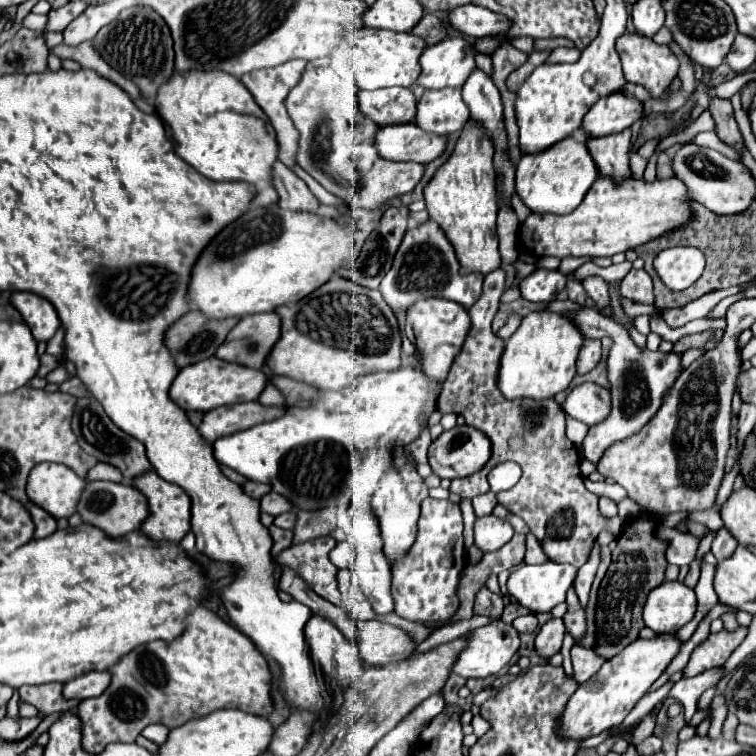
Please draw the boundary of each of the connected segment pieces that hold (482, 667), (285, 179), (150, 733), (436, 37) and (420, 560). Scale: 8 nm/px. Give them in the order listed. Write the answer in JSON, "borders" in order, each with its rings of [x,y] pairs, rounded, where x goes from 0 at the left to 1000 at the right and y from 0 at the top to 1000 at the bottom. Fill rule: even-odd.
{"borders":[[[[652,821],[618,837],[620,853],[610,861],[599,890],[615,898],[642,898],[657,893],[687,861],[687,837],[679,827]]],[[[372,213],[364,216],[358,229],[358,245],[369,255],[369,274],[382,279],[411,279],[417,282],[422,274],[422,266],[409,253],[403,239],[398,239],[380,218]]],[[[197,959],[197,962],[192,962],[192,964],[189,964],[189,972],[192,972],[194,978],[200,978],[202,983],[213,985],[213,983],[221,978],[224,964],[221,964],[218,959]]],[[[562,20],[544,41],[546,46],[554,46],[560,52],[565,52],[565,60],[575,60],[583,52],[591,49],[591,36],[583,25],[578,25],[575,20]]],[[[560,660],[552,689],[549,718],[541,729],[517,745],[517,787],[522,811],[541,821],[586,821],[597,819],[607,806],[604,774],[615,753],[612,687],[604,665],[594,660]]]]}

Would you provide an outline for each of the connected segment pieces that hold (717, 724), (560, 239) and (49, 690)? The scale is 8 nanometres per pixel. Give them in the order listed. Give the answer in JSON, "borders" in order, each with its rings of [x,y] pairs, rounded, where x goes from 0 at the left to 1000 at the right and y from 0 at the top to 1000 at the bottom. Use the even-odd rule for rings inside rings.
{"borders":[[[[950,919],[940,927],[940,964],[938,964],[938,975],[954,975],[954,962],[956,954],[962,948],[962,930],[959,922]]],[[[896,234],[866,237],[861,242],[851,237],[829,237],[829,242],[821,242],[819,247],[813,247],[808,237],[790,237],[782,245],[782,253],[776,253],[771,269],[755,284],[700,284],[687,308],[687,329],[702,337],[734,337],[739,343],[750,337],[811,340],[813,335],[827,335],[829,329],[840,329],[885,306],[906,300],[919,287],[919,276],[914,274],[914,266],[917,266],[914,255],[909,253],[906,242]]],[[[62,903],[62,906],[30,906],[25,909],[25,919],[30,927],[46,933],[57,946],[65,943],[83,943],[83,940],[99,940],[104,927],[102,925],[86,925],[83,922],[83,903]]]]}

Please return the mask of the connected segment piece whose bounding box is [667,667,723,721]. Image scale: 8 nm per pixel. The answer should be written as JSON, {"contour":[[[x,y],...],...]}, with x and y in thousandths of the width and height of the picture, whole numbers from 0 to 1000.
{"contour":[[[948,882],[943,888],[933,888],[933,890],[922,893],[922,896],[914,896],[914,898],[903,896],[903,898],[898,898],[888,909],[888,914],[882,917],[882,922],[893,925],[893,927],[898,927],[903,933],[903,938],[906,938],[906,954],[911,954],[917,948],[917,943],[922,940],[922,927],[925,927],[927,917],[935,914],[938,909],[943,909],[951,901],[954,890],[956,890],[956,885]]]}

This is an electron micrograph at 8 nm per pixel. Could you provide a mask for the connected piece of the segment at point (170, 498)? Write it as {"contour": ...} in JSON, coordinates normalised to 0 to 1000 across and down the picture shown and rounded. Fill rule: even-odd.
{"contour":[[[192,623],[189,628],[179,631],[171,636],[181,649],[187,649],[197,665],[197,681],[192,684],[187,702],[200,710],[200,713],[221,713],[221,716],[239,716],[245,705],[253,700],[250,687],[253,687],[253,663],[247,652],[239,644],[231,644],[221,636],[216,636],[205,623]]]}

